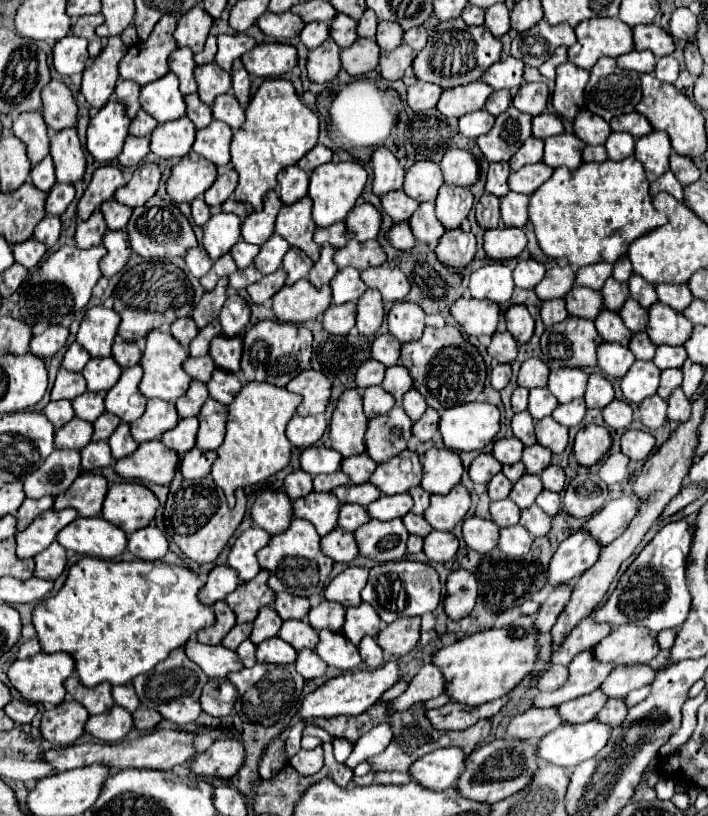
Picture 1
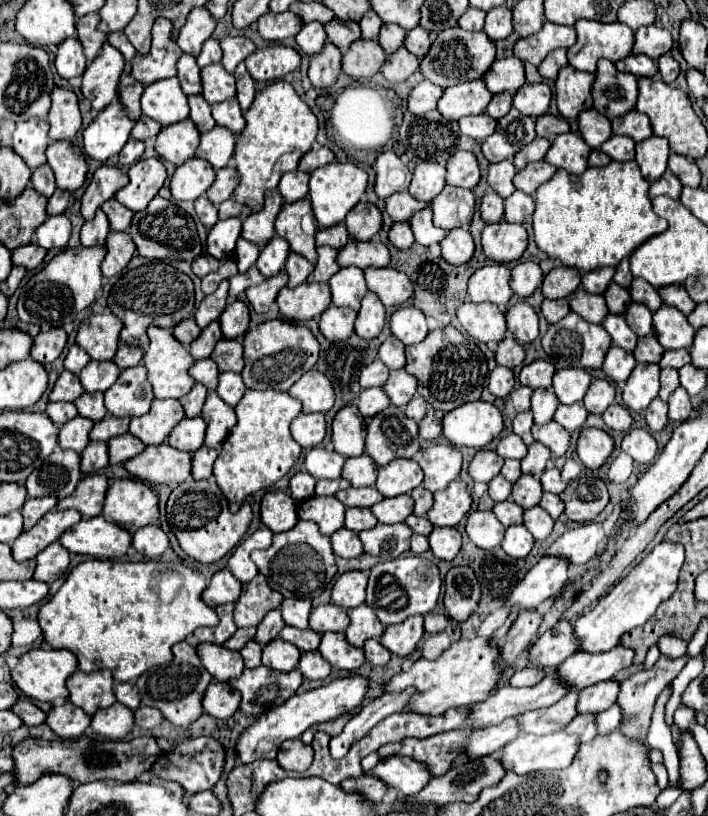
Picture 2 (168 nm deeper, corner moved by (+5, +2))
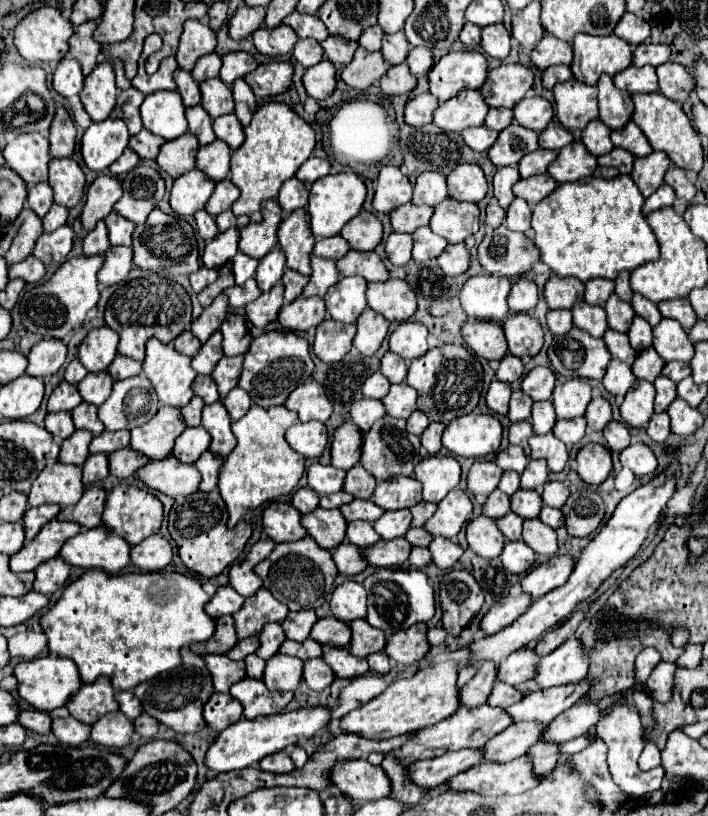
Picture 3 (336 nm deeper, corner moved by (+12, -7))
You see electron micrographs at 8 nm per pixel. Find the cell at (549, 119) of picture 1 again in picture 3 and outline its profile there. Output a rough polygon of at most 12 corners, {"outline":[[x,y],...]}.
{"outline":[[548,126],[538,136],[540,148],[560,150],[572,142],[562,126]]}

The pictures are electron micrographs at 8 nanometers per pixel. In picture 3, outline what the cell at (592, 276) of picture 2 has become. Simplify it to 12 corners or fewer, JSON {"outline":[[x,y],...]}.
{"outline":[[606,278],[586,282],[584,300],[604,306],[614,292],[614,282]]}

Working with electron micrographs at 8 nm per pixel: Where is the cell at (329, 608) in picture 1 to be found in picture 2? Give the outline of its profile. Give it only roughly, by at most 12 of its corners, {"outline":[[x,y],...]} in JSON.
{"outline":[[327,603],[313,609],[309,627],[317,633],[345,631],[349,615]]}

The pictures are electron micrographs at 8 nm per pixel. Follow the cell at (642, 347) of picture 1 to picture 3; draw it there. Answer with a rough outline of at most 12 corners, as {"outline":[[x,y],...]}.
{"outline":[[654,348],[640,352],[632,364],[636,378],[654,382],[664,360]]}

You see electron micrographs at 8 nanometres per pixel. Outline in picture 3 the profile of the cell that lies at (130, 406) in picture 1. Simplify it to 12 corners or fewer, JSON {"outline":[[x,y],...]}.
{"outline":[[144,374],[98,406],[106,430],[132,430],[158,410]]}

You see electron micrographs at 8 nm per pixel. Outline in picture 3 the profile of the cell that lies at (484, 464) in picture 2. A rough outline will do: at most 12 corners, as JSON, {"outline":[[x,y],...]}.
{"outline":[[478,460],[468,472],[468,490],[488,496],[504,470]]}

